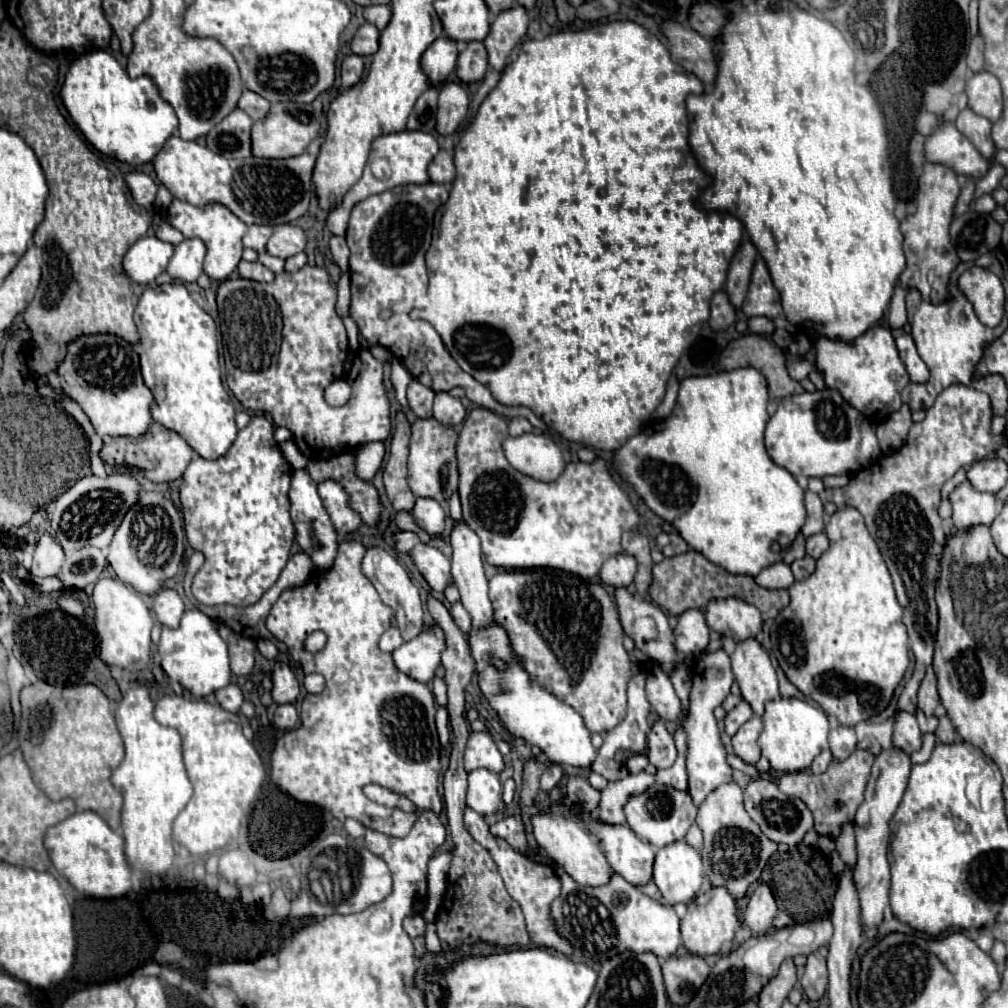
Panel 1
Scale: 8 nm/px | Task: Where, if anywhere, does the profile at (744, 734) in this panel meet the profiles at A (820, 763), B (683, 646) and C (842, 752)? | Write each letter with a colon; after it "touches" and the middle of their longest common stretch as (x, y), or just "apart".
A: apart
B: apart
C: apart

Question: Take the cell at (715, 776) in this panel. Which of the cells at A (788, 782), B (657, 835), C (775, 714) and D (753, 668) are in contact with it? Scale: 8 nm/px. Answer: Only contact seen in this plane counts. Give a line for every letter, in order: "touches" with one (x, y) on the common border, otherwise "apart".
A: apart
B: touches (691, 799)
C: apart
D: touches (731, 669)

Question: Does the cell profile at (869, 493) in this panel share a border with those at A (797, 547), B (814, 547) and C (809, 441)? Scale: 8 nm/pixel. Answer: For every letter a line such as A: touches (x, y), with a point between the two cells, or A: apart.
A: apart
B: apart
C: touches (865, 465)

